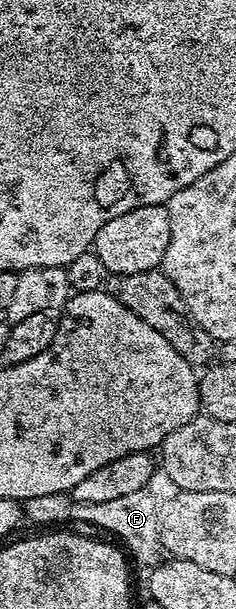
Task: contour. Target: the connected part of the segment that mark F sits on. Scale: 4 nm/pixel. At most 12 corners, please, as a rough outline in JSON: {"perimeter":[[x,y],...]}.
{"perimeter":[[155,470],[144,489],[101,505],[48,493],[22,503],[34,523],[87,523],[145,569],[163,562],[160,517],[179,493]]}

